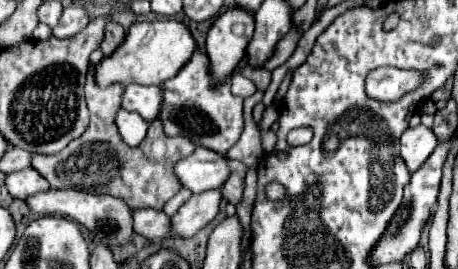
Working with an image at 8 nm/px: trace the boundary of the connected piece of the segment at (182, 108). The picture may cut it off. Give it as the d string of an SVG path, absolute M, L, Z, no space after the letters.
M196 52L194 60L174 76L162 84L164 90L164 108L160 112L160 120L164 122L166 134L170 136L186 136L194 140L198 146L206 146L214 152L226 154L240 138L244 130L244 100L232 96L230 84L222 84L218 88L210 86L208 80L208 60L204 52Z

